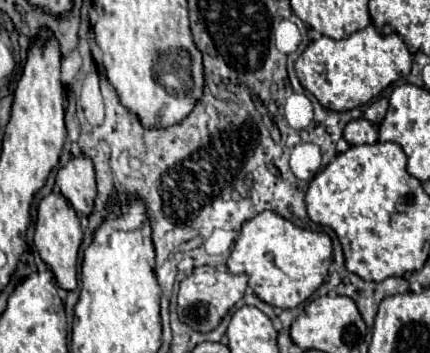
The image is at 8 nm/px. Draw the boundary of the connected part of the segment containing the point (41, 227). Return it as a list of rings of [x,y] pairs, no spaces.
[[[51,193],[43,197],[43,201],[39,203],[33,241],[35,249],[39,251],[39,257],[51,267],[57,285],[65,291],[73,291],[77,287],[77,257],[79,245],[83,241],[83,231],[79,225],[79,217],[75,215],[73,207],[63,199],[63,195]]]

